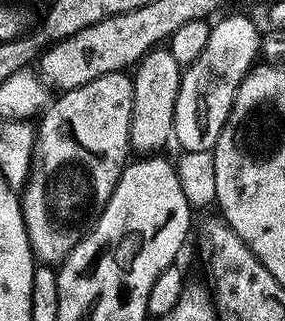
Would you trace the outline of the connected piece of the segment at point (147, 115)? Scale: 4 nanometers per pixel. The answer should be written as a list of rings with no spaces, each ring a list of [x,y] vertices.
[[[155,47],[143,57],[132,73],[134,98],[131,103],[129,148],[138,155],[154,155],[171,140],[174,131],[176,95],[182,82],[183,70],[172,59],[169,48]]]

